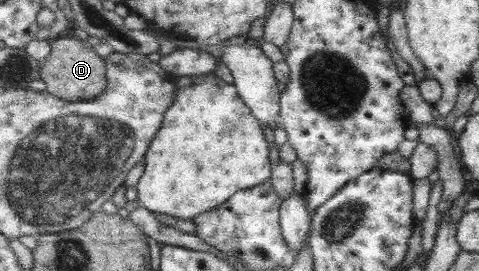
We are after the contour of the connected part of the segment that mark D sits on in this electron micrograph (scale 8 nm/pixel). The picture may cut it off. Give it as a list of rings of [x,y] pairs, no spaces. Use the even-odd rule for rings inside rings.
[[[69,35],[51,40],[53,51],[47,60],[40,66],[40,79],[46,84],[46,91],[77,103],[79,101],[91,101],[103,95],[107,89],[106,63],[103,57],[99,57],[85,40],[72,39]]]

